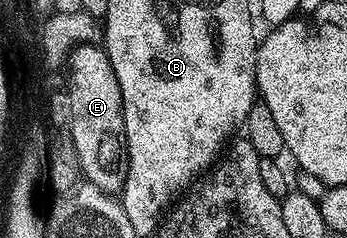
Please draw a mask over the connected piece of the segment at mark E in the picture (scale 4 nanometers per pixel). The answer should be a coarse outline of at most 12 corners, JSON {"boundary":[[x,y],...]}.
{"boundary":[[106,50],[69,60],[69,128],[83,177],[127,179],[121,87]]}

